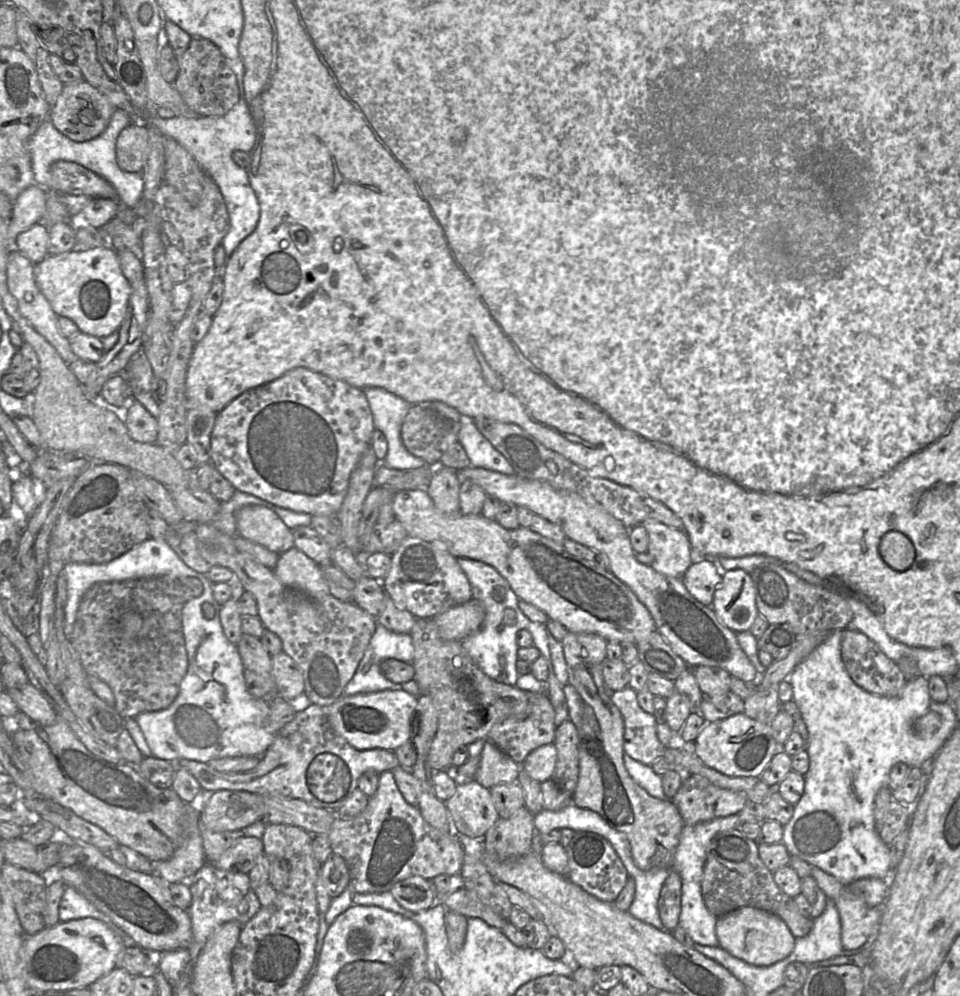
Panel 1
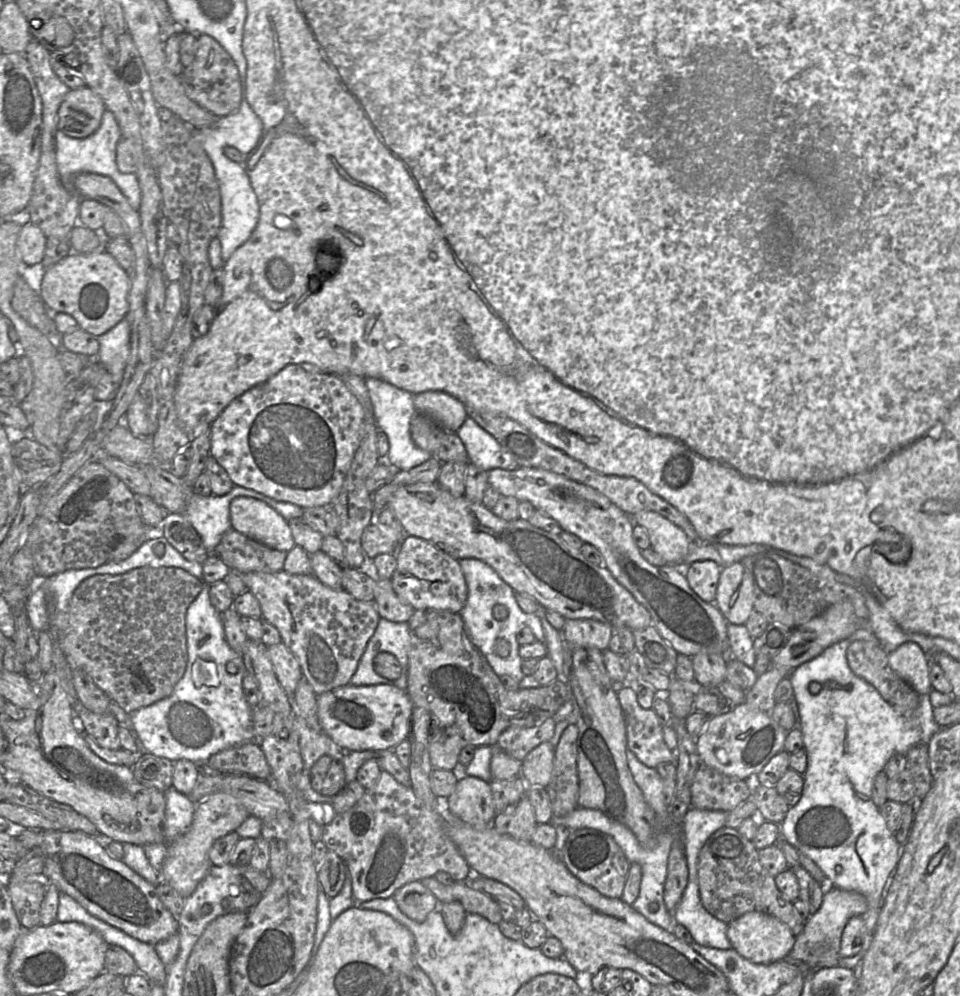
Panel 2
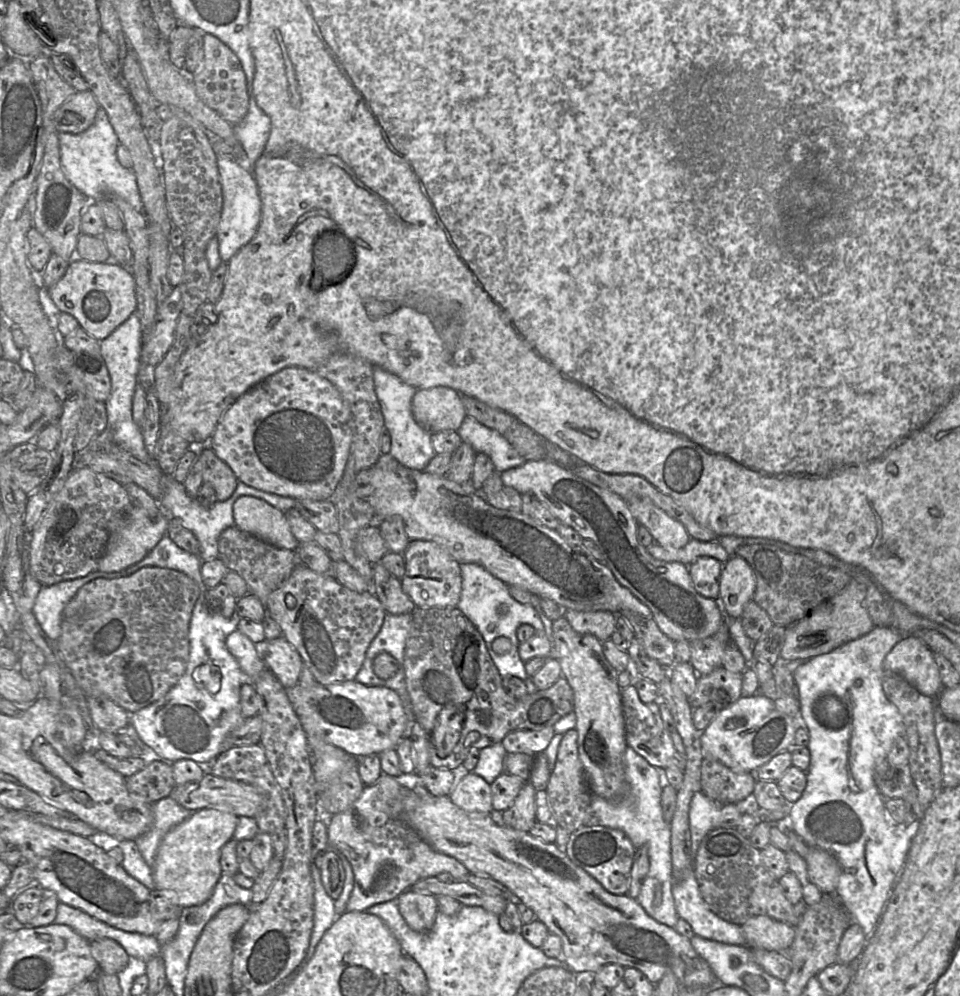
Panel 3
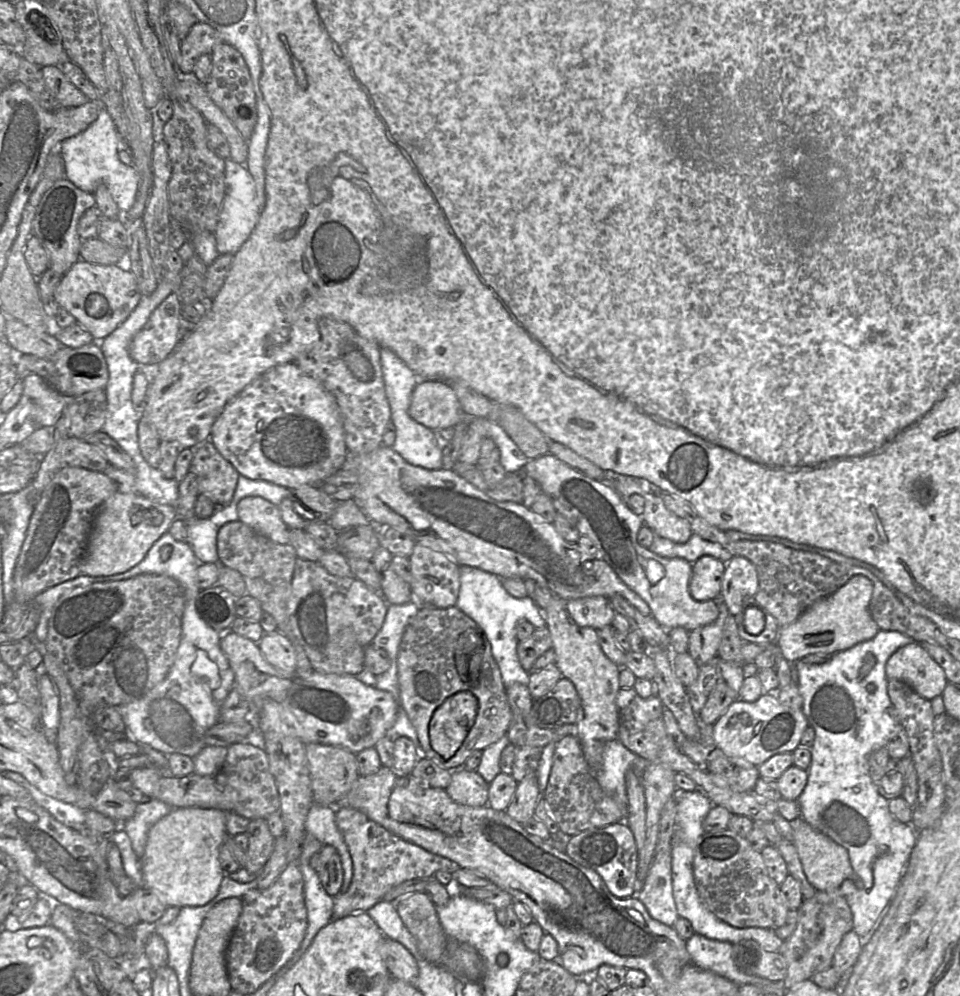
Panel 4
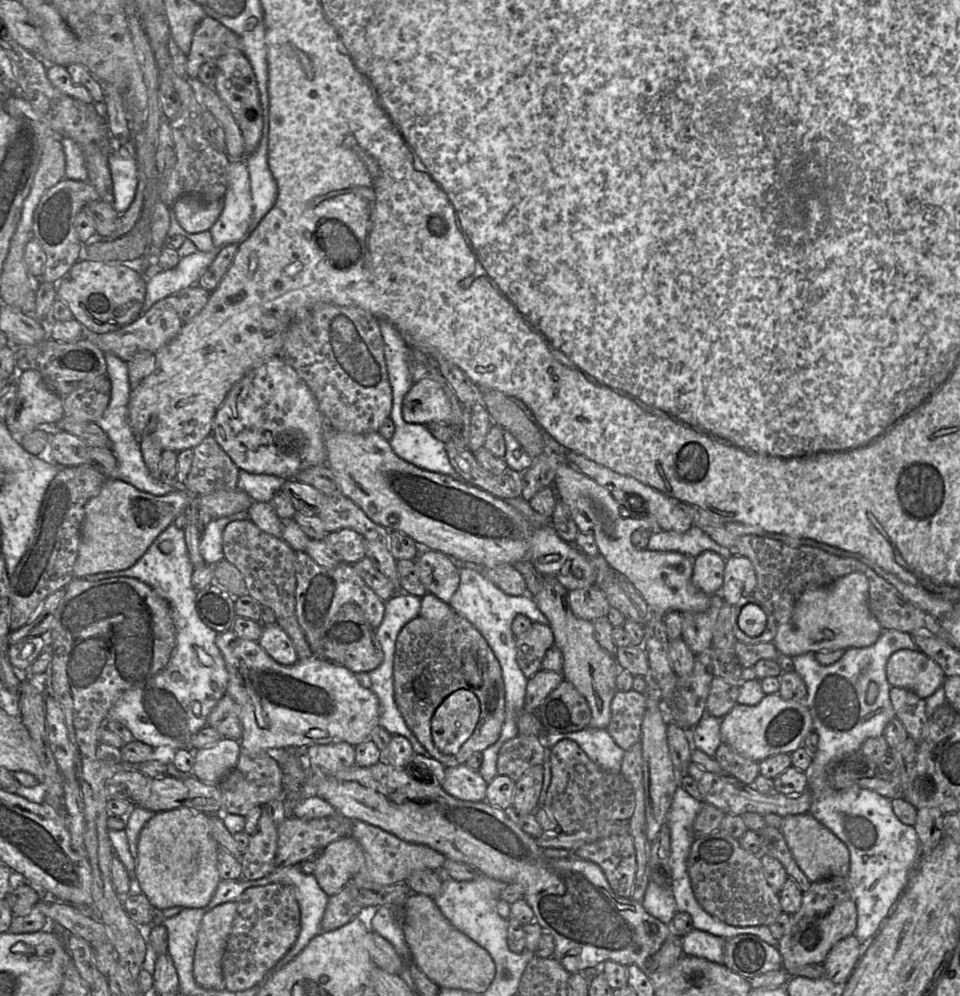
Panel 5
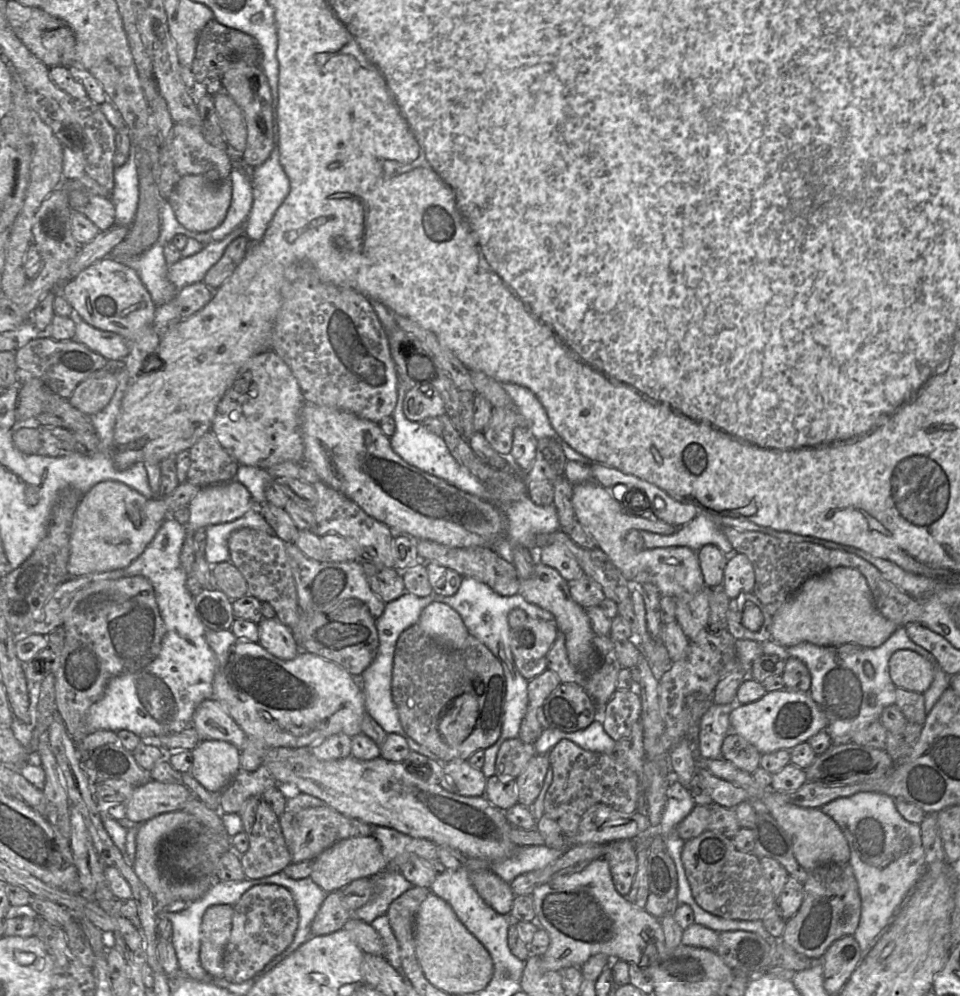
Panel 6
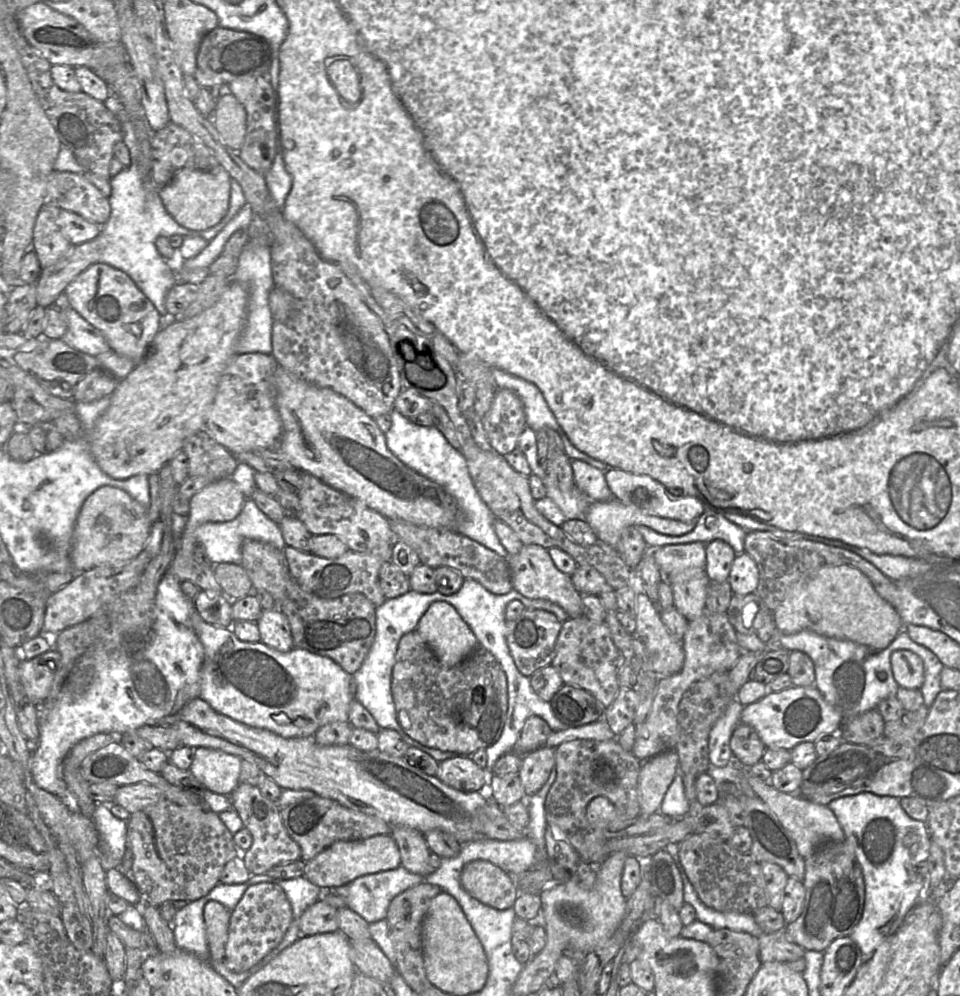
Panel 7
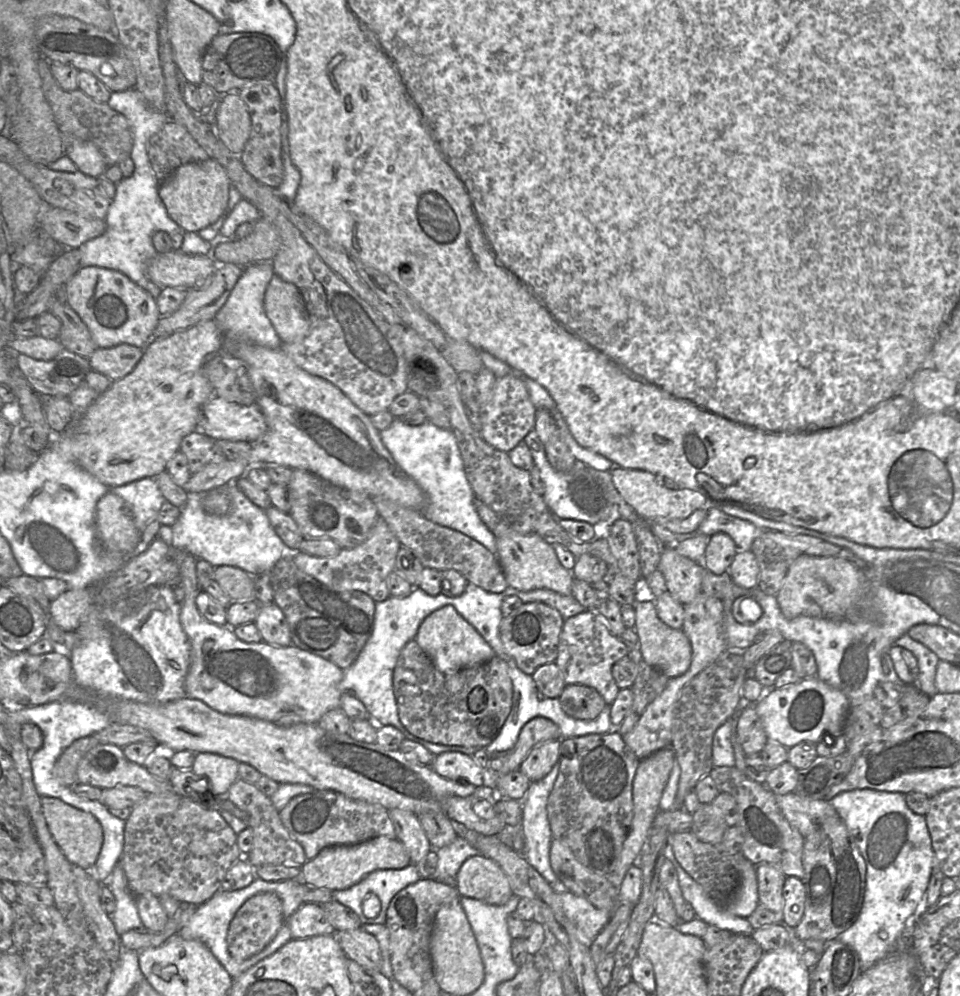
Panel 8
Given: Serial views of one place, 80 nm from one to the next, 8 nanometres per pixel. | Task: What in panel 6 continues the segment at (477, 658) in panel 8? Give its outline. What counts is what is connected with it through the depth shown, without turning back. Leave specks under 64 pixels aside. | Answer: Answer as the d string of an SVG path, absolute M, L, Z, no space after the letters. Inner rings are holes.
M433 601L422 610L418 624L430 637L448 649L462 648L469 636L461 616L440 601Z

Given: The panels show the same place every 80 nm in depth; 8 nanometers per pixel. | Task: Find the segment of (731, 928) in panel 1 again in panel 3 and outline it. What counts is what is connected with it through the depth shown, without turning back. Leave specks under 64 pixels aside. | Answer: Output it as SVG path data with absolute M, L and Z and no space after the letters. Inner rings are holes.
M767 915L749 918L741 928L750 948L787 952L795 938L795 927Z

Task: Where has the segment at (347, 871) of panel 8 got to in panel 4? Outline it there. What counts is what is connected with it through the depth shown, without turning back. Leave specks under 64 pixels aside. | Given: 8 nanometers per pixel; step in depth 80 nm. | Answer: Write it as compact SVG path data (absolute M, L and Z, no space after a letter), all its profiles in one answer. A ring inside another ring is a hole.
M323 845L318 852L321 863L317 871L319 879L326 892L333 898L341 892L343 883L343 868L337 850L331 845Z

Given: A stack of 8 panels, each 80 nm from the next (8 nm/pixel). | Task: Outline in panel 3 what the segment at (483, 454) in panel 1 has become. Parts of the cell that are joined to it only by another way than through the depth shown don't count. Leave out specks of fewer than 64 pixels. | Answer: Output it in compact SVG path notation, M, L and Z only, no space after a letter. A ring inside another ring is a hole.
M466 415L457 432L462 441L469 444L476 453L489 456L499 473L526 462L500 433L482 425L469 415Z

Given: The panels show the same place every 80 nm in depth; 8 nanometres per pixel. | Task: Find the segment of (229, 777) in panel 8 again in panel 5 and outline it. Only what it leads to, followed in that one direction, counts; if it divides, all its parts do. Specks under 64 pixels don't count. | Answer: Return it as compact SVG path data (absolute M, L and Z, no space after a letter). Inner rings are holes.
M227 738L195 750L192 775L205 784L218 785L236 765L241 752L240 742Z

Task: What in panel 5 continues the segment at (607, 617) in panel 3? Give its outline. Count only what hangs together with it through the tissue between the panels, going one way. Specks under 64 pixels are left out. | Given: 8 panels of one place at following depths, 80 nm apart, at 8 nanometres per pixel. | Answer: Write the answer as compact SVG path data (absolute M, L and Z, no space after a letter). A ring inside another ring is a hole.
M595 585L568 591L568 603L574 615L591 622L607 617L611 607L604 593Z

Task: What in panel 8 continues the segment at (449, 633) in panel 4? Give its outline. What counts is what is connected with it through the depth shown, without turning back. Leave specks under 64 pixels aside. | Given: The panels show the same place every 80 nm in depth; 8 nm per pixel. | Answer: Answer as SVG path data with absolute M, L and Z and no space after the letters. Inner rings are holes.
M415 639L407 642L399 654L393 672L393 692L397 704L400 722L408 732L425 741L448 746L486 748L500 734L502 727L510 714L513 702L513 684L509 676L508 665L505 660L495 656L488 662L476 667L464 668L452 674L444 674L435 667L430 657L420 648Z

